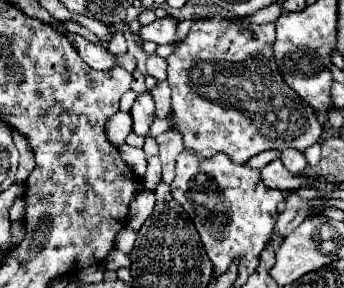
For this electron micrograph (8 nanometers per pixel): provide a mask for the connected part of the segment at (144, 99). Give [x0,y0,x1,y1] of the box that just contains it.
[131,91,155,135]

